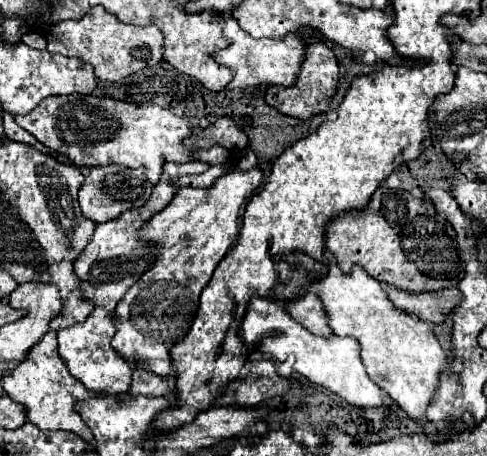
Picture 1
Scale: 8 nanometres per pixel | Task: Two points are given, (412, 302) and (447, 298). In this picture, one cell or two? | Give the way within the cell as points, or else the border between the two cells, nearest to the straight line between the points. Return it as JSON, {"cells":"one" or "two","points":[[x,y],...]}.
{"cells":"one","points":[[430,301]]}

